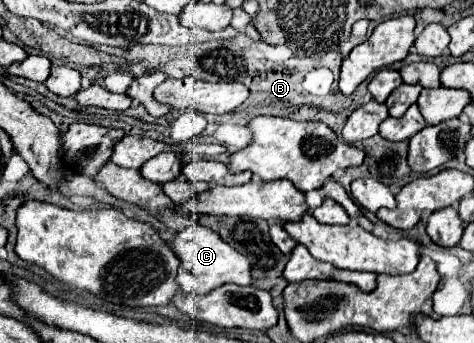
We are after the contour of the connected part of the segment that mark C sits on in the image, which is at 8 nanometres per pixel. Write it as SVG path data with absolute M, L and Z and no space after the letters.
M193 224L193 226L185 228L183 232L177 234L177 238L169 246L181 258L177 282L183 286L185 294L205 296L205 294L209 294L211 290L215 290L215 288L219 288L223 284L235 283L239 284L239 286L253 284L251 262L247 260L247 256L233 250L227 242L223 242L213 230L209 230L205 226Z

